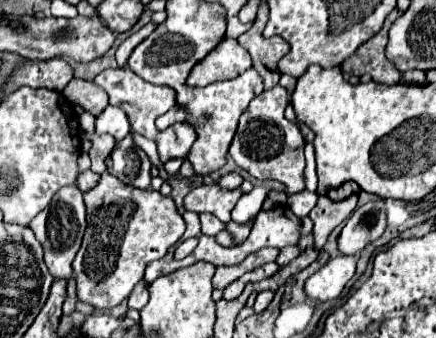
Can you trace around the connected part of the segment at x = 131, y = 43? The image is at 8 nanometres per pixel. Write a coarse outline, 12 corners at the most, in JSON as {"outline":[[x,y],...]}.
{"outline":[[147,23],[137,33],[119,45],[117,63],[127,67],[131,51],[135,49],[155,27]]}

